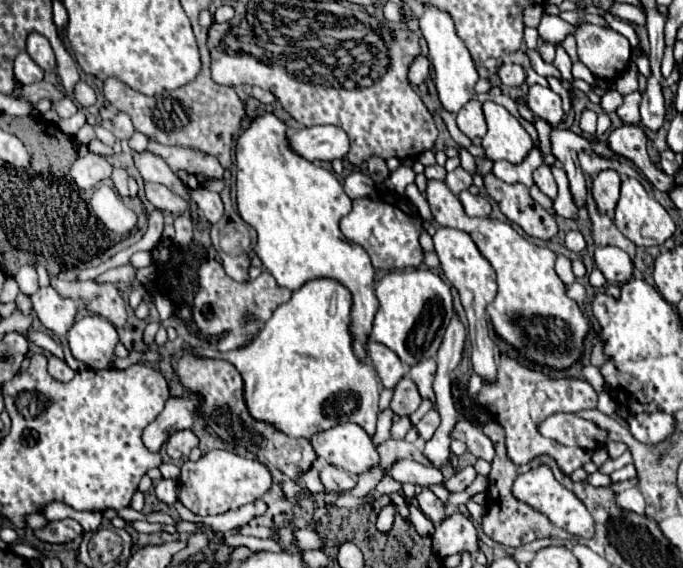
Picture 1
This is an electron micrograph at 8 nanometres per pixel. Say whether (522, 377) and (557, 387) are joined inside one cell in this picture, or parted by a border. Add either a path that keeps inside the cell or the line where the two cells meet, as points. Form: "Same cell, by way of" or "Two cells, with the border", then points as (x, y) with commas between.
Same cell, by way of (541, 377)

